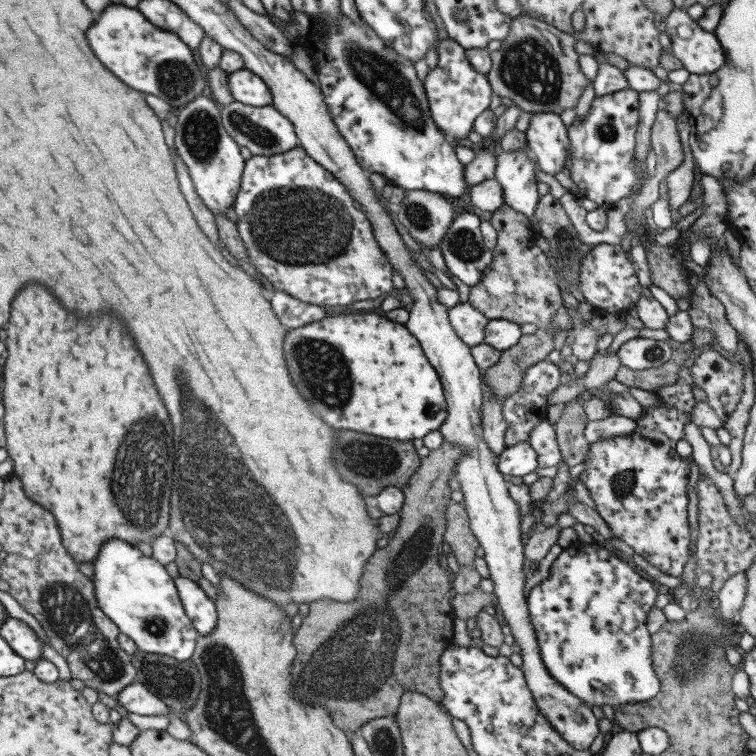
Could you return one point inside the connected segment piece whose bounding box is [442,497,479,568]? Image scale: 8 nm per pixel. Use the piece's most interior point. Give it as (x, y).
(458, 536)

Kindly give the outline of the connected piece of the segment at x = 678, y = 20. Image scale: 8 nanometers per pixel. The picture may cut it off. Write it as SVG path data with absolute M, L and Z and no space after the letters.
M673 6L665 17L665 33L671 41L671 52L689 75L716 74L725 55L719 41L711 32L697 26L685 9Z

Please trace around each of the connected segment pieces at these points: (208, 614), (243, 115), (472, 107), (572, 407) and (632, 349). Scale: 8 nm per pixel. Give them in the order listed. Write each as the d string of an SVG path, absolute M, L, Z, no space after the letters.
M189 578L173 579L184 613L191 620L199 635L205 636L216 623L216 608L201 587Z
M231 102L219 107L219 122L225 132L243 148L247 148L252 155L271 156L288 151L297 146L296 136L292 124L271 104L252 107L239 102Z
M439 40L437 44L437 64L428 70L422 87L427 98L431 120L452 143L464 138L471 130L477 116L489 106L490 84L486 76L475 72L464 56L464 49L453 40Z
M574 399L564 404L559 419L553 424L560 460L567 467L581 464L586 458L588 442L583 431L588 421L583 407Z
M634 337L621 344L616 355L620 366L640 371L663 365L671 358L672 351L673 349L669 347L667 340Z

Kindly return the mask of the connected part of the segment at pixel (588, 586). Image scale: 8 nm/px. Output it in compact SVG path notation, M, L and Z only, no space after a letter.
M591 543L583 548L564 548L551 563L548 577L535 584L526 596L539 658L547 672L589 708L608 704L617 711L629 703L653 698L660 688L652 669L646 618L657 594L657 586L641 578L627 563L599 545Z

